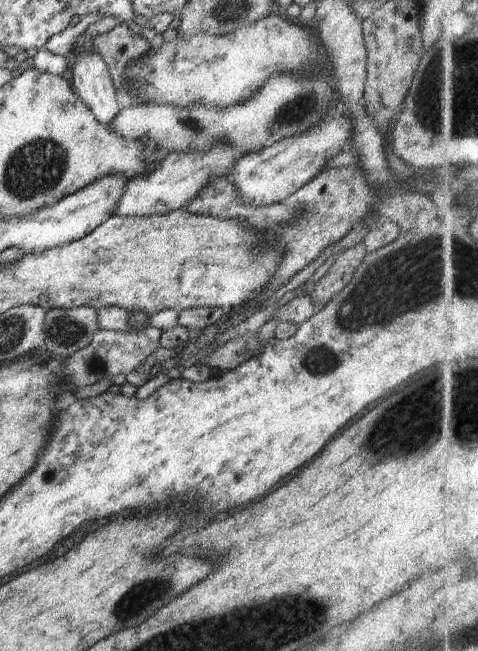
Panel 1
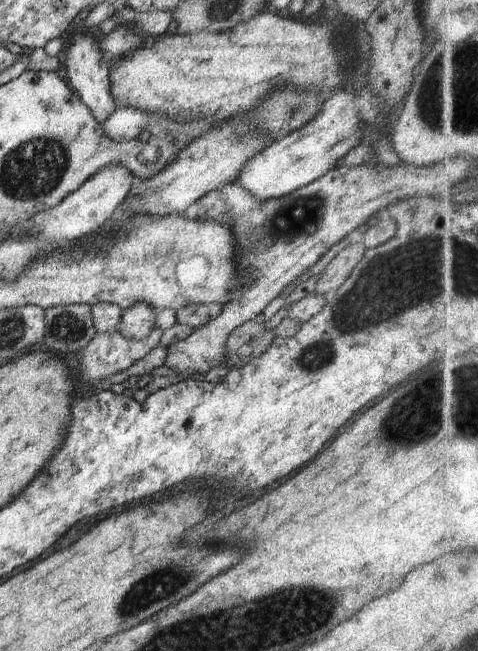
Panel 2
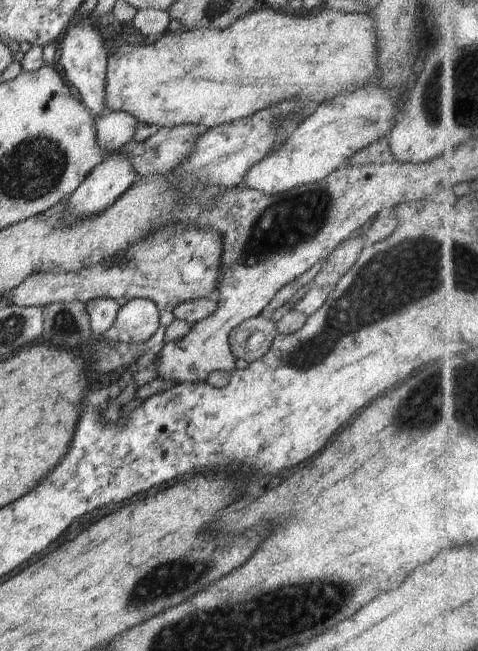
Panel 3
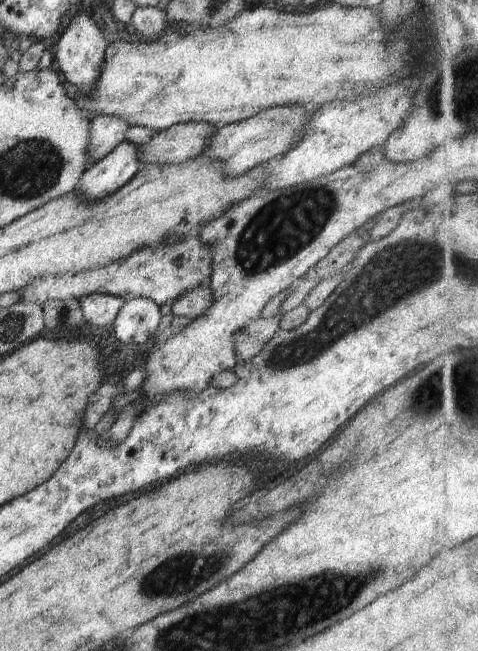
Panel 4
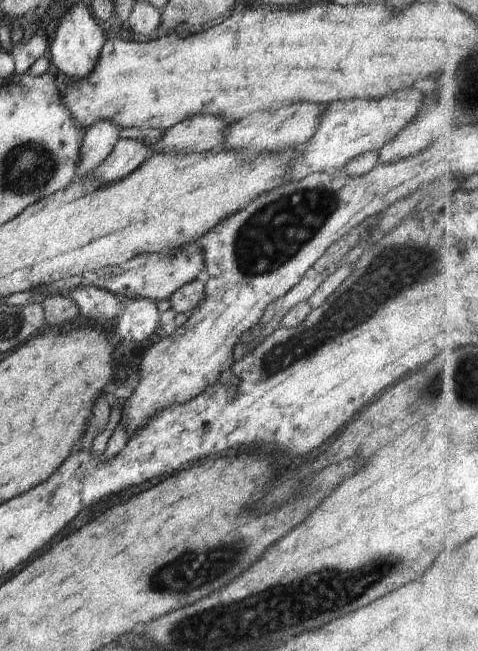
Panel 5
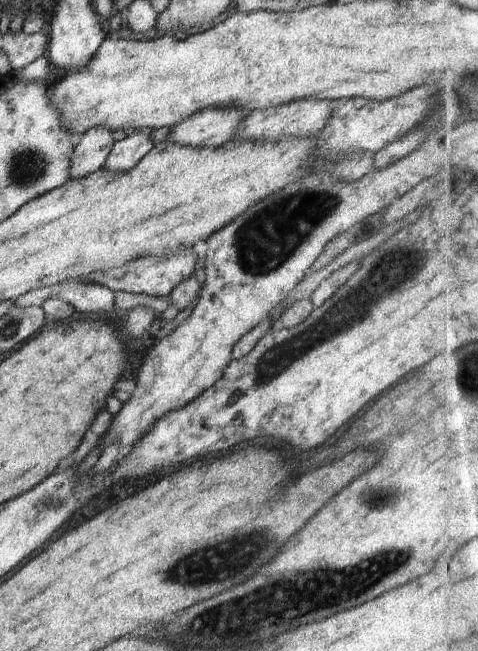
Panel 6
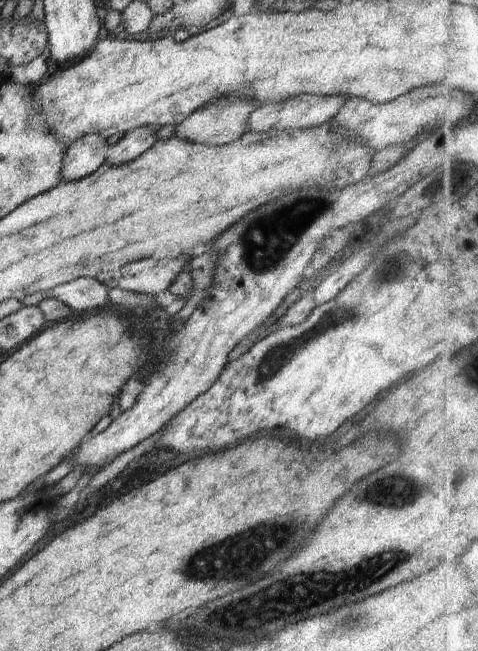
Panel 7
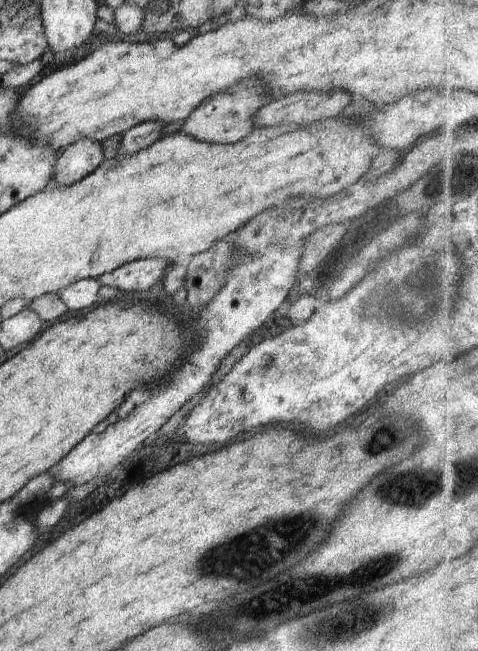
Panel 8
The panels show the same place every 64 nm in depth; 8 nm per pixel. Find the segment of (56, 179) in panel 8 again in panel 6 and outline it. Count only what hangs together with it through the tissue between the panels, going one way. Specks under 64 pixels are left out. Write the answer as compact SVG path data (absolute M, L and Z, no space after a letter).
M96 126L75 138L69 169L71 179L82 179L101 170L115 144L108 127Z

